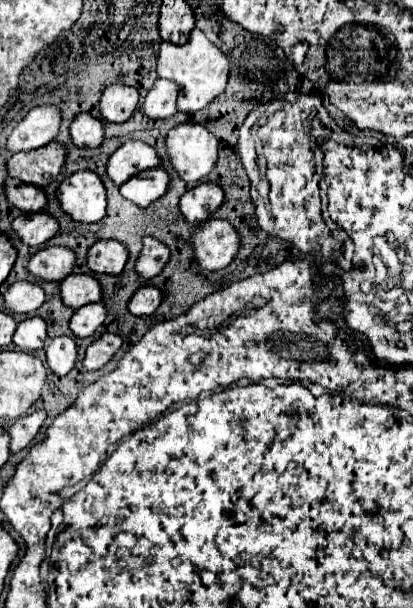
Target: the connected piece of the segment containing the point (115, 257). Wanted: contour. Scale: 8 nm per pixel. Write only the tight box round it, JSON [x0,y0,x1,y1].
[88,240,128,274]

